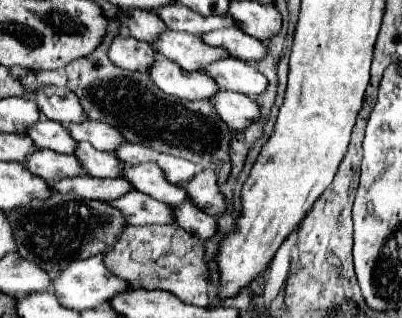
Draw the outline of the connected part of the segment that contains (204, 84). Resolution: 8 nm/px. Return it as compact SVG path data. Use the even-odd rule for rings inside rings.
M159 55L159 59L149 69L153 83L163 89L167 95L175 95L179 99L211 99L219 87L209 79L209 75L203 75L203 71L185 71L177 67L171 59L165 59Z

